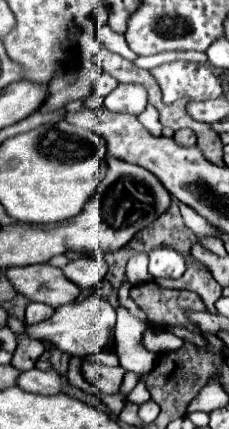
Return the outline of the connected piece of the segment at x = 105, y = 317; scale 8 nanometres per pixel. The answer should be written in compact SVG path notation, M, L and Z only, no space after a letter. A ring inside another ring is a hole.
M96 290L94 294L90 294L88 298L80 300L80 302L72 302L72 304L64 304L60 308L56 308L56 312L52 314L52 318L34 324L34 326L26 326L26 332L32 338L38 340L46 340L50 344L54 344L58 350L70 354L70 356L90 356L96 354L100 350L104 350L108 346L108 330L110 326L114 326L116 322L116 312L110 306L108 298L104 296L104 292Z

